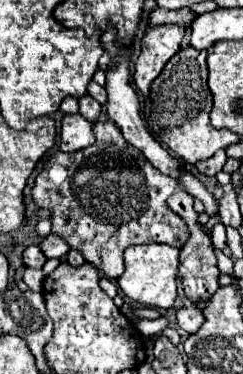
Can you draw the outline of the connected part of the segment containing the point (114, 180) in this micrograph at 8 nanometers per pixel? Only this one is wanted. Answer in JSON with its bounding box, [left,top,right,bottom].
[32,122,190,280]

